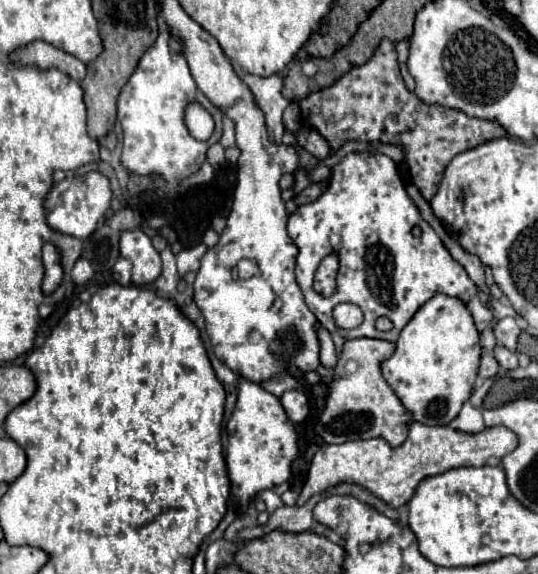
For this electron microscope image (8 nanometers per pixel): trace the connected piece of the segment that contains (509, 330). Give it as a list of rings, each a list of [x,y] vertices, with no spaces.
[[[503,318],[497,322],[497,326],[493,328],[493,334],[497,338],[497,344],[509,348],[511,352],[515,350],[517,346],[517,336],[521,332],[521,326],[517,324],[515,318]]]

